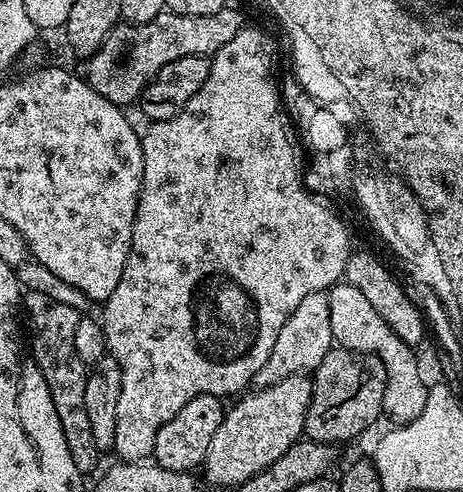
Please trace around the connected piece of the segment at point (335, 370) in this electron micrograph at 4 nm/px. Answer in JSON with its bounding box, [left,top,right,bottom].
[304,347,385,445]

